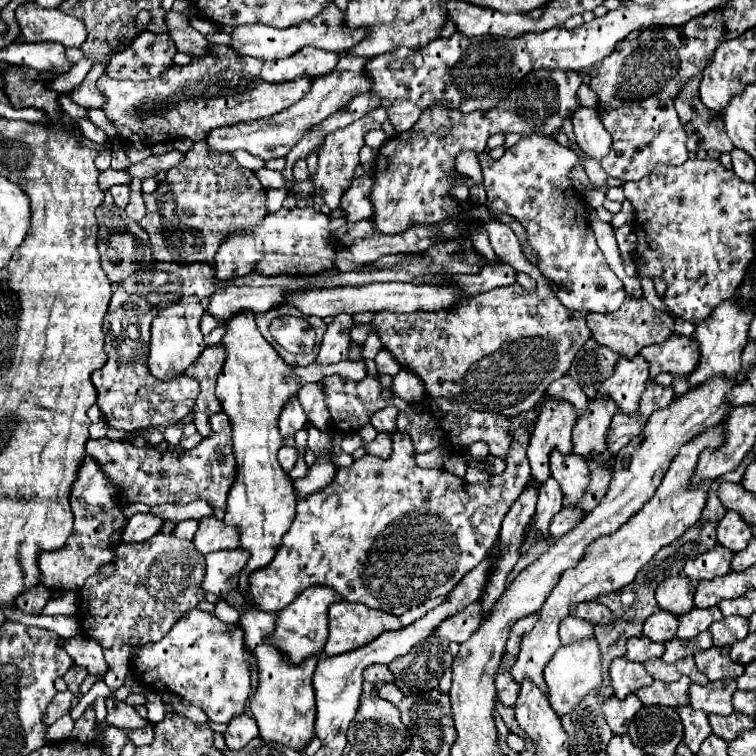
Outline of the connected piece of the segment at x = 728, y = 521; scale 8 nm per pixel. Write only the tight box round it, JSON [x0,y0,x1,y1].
[718,511,752,553]

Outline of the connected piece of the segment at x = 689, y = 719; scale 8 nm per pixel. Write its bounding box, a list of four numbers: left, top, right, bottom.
[676,705,712,753]

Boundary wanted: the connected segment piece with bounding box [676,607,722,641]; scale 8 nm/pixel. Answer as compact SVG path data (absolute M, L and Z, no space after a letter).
M718 607L712 609L692 609L686 615L680 615L680 627L678 627L678 639L694 639L698 633L706 631L714 621L720 621L722 613Z

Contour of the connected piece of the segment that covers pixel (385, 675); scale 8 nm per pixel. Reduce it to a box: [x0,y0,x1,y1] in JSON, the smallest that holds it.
[364,665,392,683]

